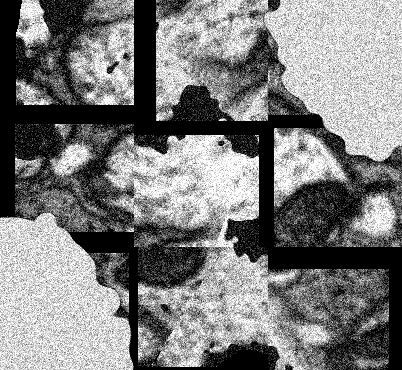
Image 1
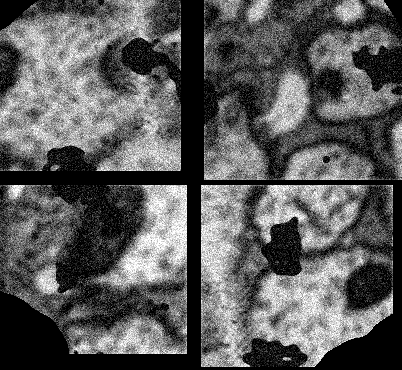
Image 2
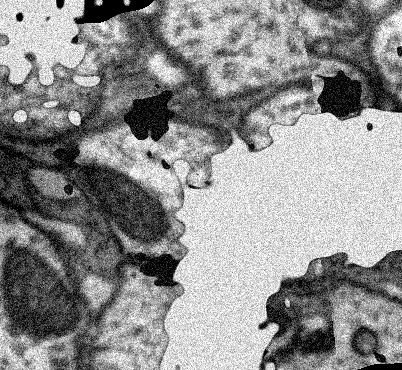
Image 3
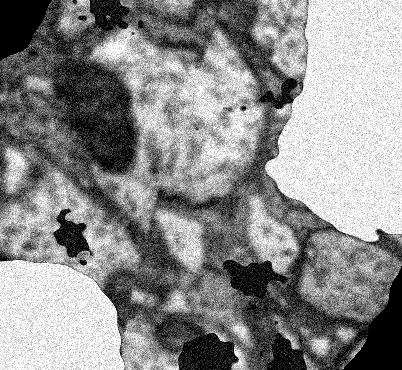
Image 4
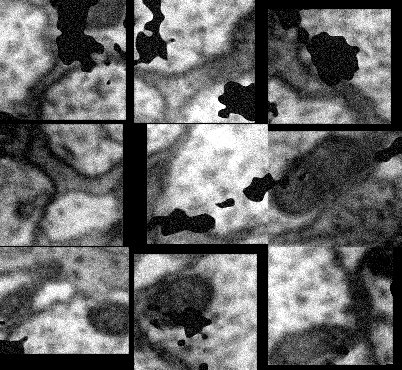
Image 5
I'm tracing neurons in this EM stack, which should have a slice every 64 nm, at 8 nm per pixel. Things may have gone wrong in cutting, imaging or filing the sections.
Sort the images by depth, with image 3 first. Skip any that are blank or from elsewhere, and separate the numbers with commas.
3, 1, 2, 5, 4

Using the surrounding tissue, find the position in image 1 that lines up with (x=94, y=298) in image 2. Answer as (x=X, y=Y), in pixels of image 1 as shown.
(x=365, y=166)

